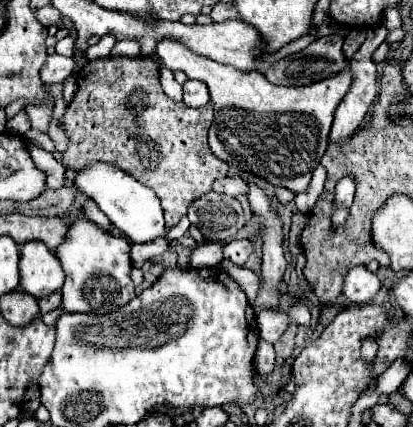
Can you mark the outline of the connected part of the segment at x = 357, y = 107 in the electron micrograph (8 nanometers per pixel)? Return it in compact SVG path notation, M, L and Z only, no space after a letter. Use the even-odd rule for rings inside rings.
M375 24L375 26L371 26L369 30L367 30L367 38L365 38L365 42L361 44L361 48L355 52L355 56L351 58L351 74L353 74L353 82L351 82L351 88L349 88L349 92L345 94L345 98L341 100L341 104L337 106L337 110L335 110L335 120L333 120L333 128L331 128L331 136L329 136L329 142L331 144L339 144L339 140L349 140L355 132L357 132L357 128L359 128L359 124L363 122L363 118L367 116L367 112L369 112L369 106L373 104L373 100L375 100L375 94L377 94L377 86L379 86L379 68L377 68L377 64L373 62L373 52L377 50L377 46L385 40L385 36L387 36L387 28L385 26L381 26L381 24Z

